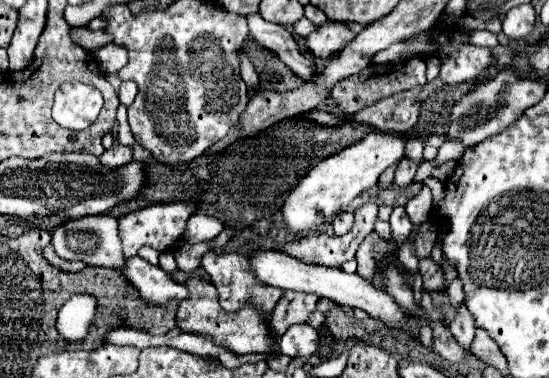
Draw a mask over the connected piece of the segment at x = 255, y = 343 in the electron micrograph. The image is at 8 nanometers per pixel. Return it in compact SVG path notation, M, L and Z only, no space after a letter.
M192 278L192 280L188 280L186 288L190 290L190 298L182 300L182 304L178 306L178 328L182 332L204 336L212 344L224 346L232 354L266 352L276 342L274 336L268 330L266 320L260 316L260 312L254 306L244 308L240 312L222 312L216 288L208 280L204 280L204 278Z

